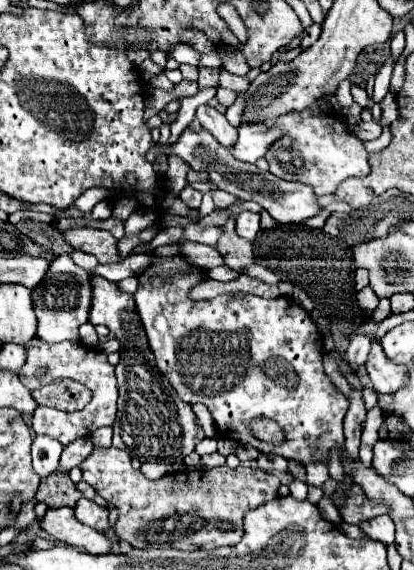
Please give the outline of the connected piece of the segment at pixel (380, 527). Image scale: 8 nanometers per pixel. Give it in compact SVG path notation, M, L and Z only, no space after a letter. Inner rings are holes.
M389 514L375 516L375 518L367 520L367 522L361 522L359 526L373 540L379 540L383 544L393 544L395 542L395 524L393 524Z

